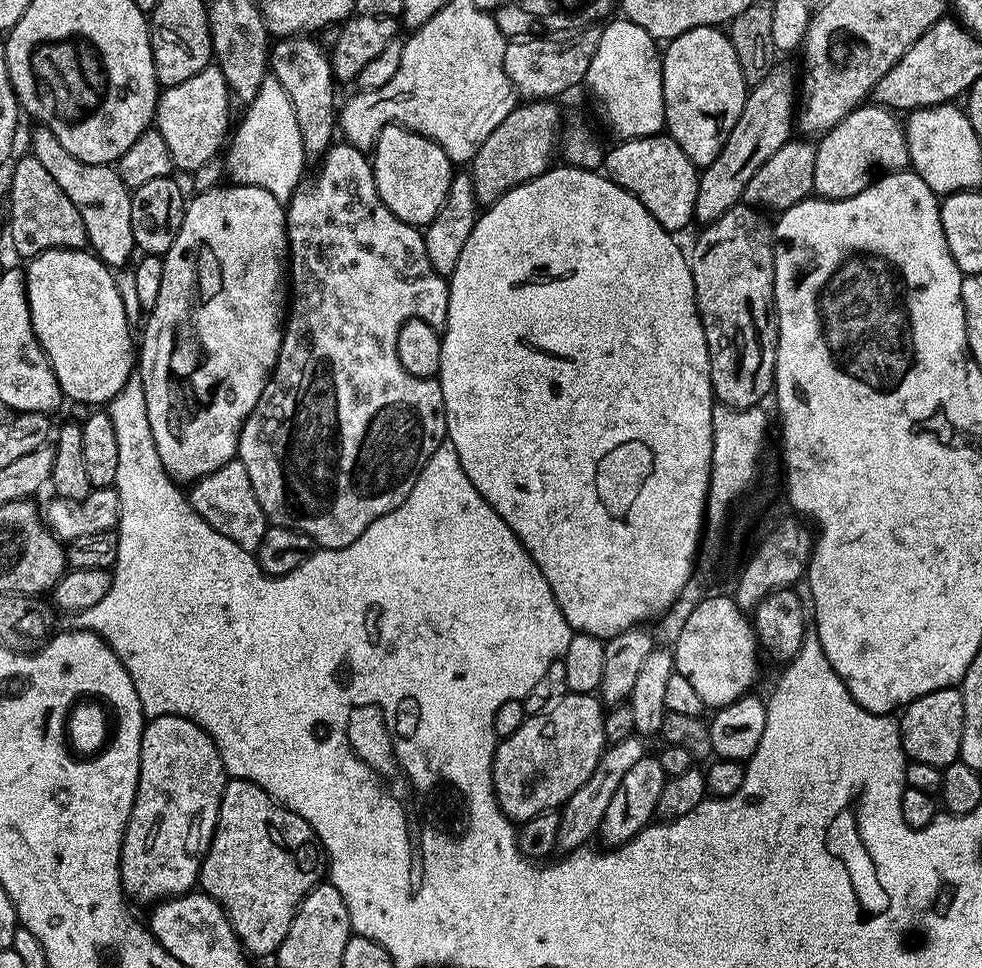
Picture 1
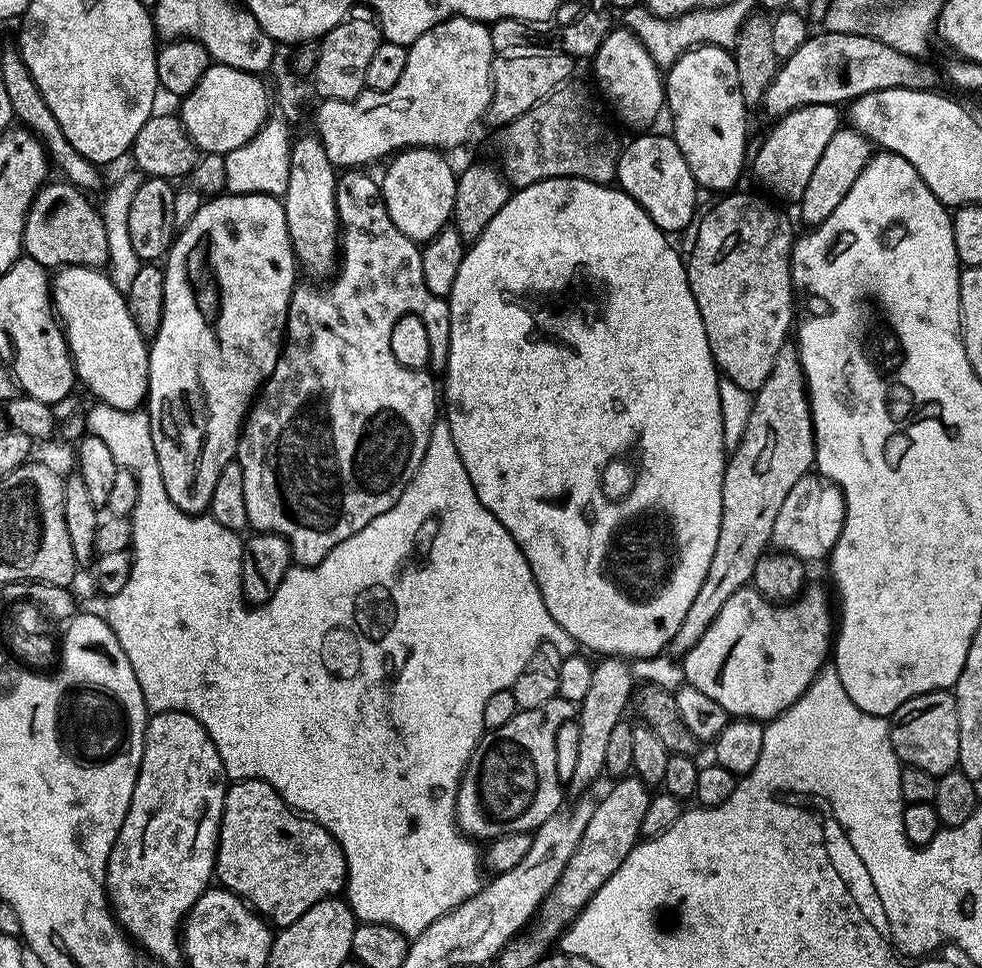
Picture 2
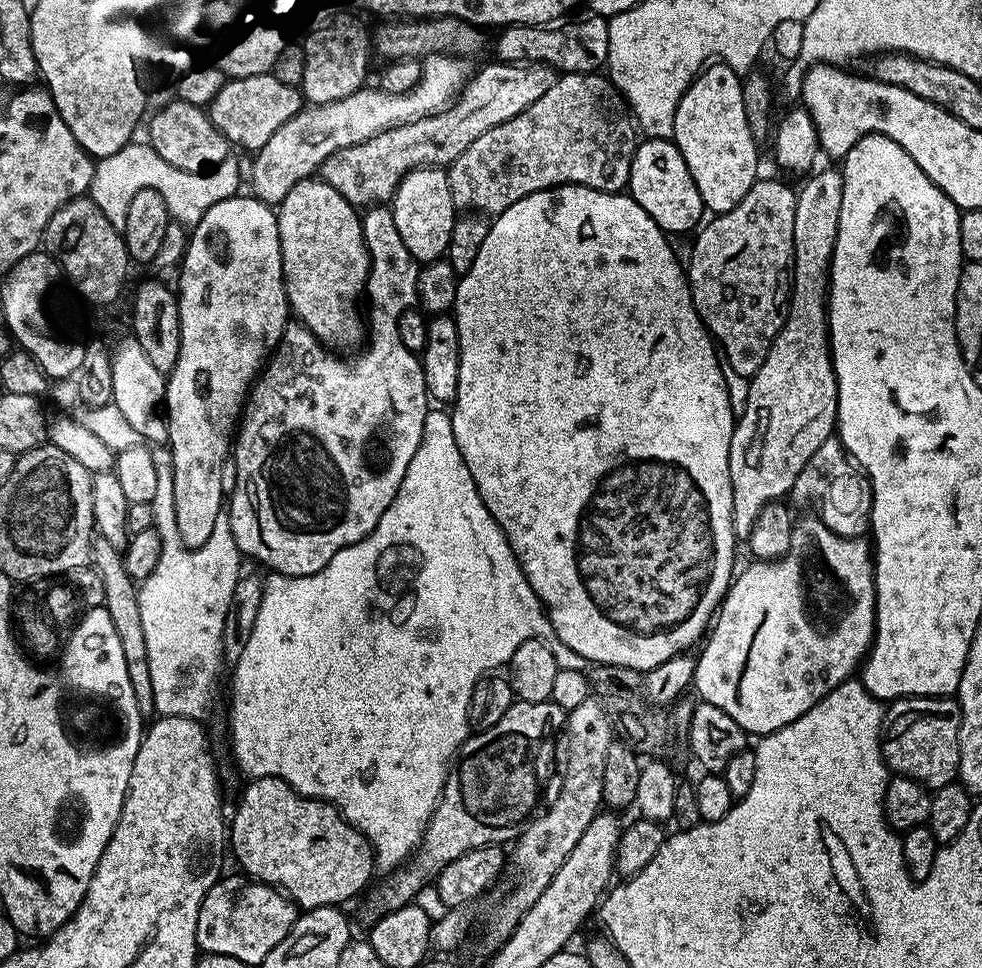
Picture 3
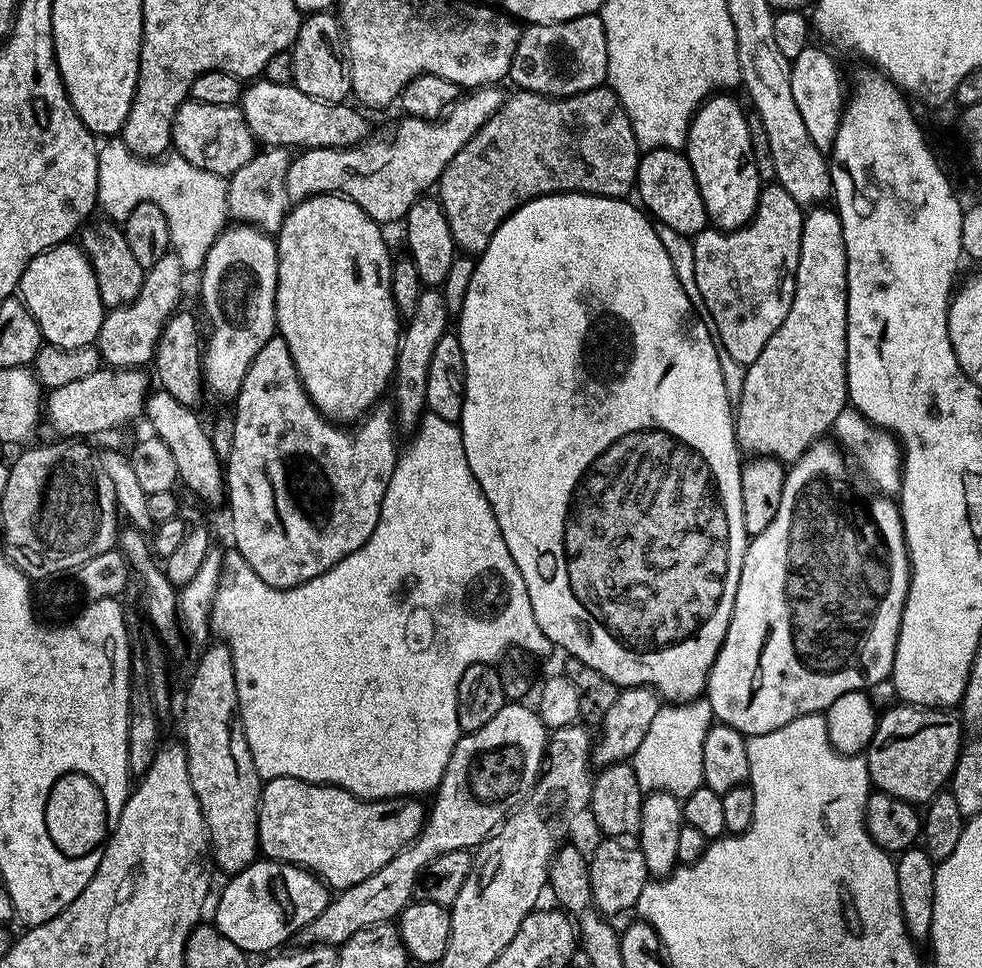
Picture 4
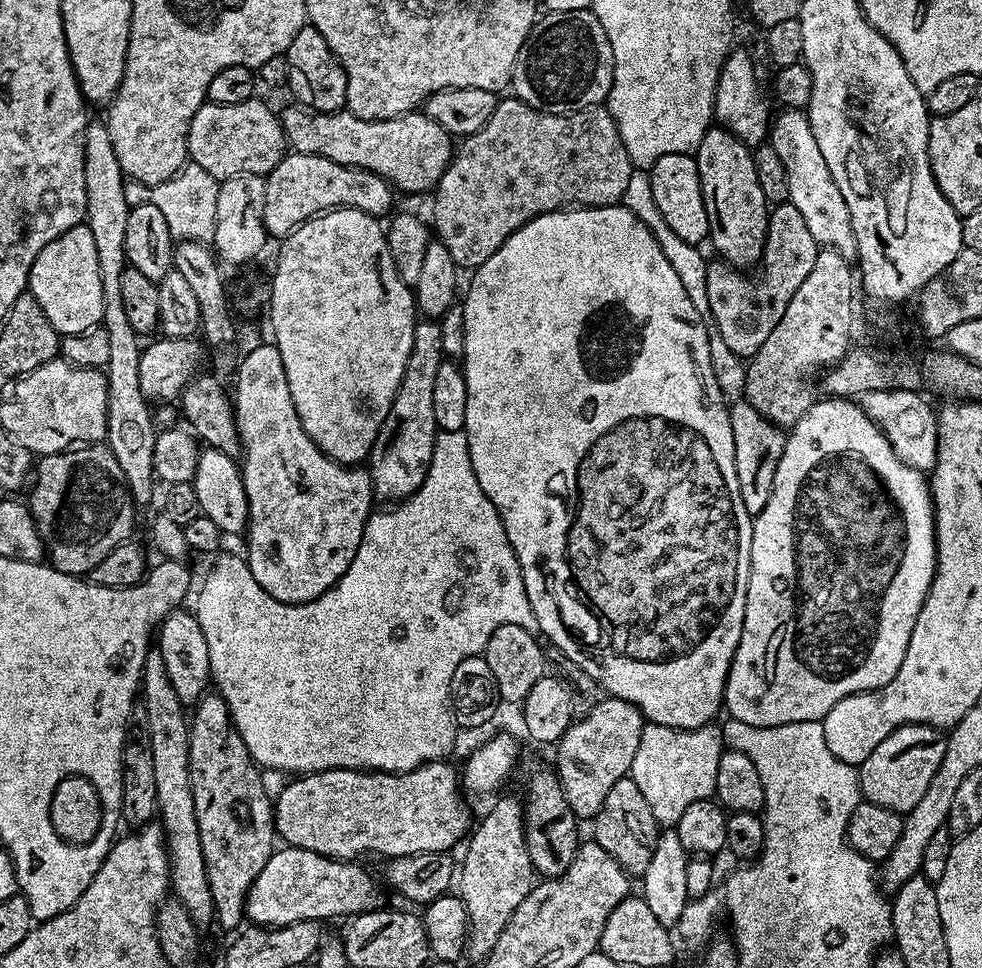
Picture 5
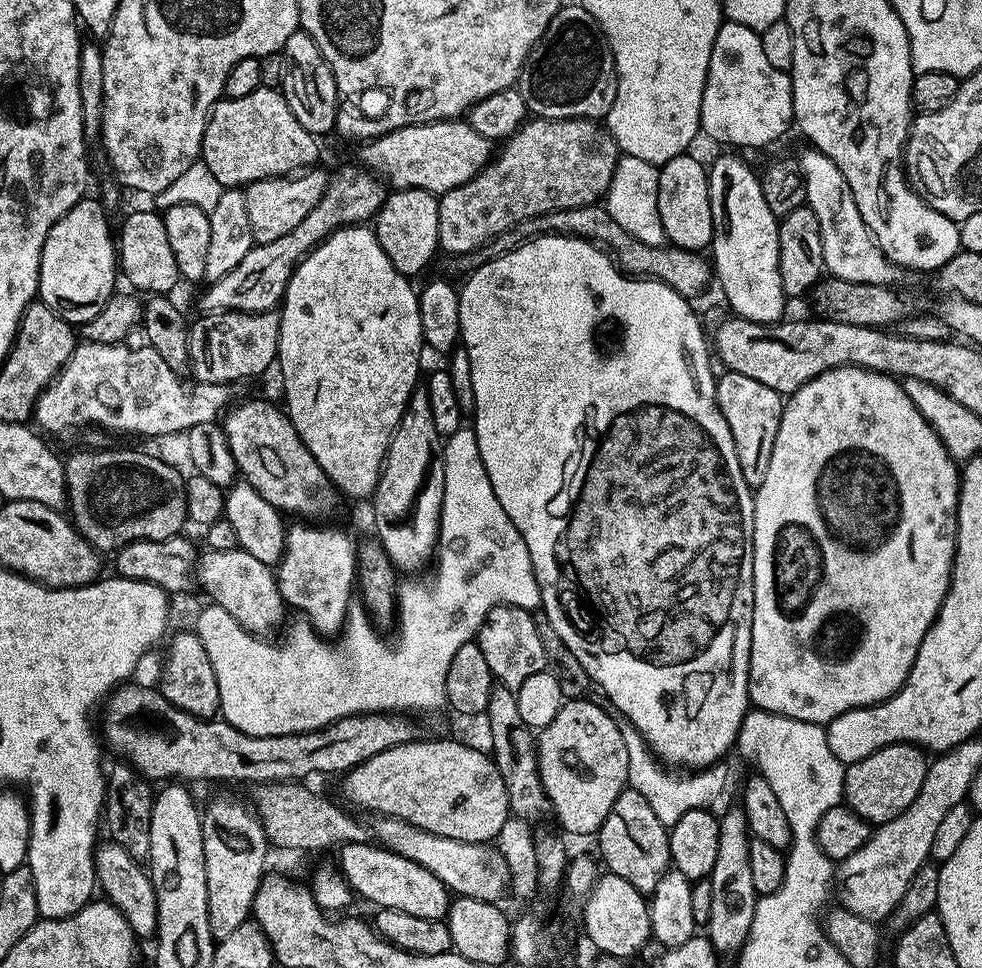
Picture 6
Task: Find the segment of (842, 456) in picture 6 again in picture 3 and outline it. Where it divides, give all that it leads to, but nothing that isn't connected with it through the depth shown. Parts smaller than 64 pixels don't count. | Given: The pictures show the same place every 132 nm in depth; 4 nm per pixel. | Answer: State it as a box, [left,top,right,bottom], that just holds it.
[694,515,876,737]

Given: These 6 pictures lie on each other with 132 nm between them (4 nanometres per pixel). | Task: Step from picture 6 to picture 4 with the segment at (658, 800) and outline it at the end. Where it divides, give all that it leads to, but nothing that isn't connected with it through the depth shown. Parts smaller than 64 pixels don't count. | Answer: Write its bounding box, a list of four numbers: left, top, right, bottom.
[630,698,714,800]

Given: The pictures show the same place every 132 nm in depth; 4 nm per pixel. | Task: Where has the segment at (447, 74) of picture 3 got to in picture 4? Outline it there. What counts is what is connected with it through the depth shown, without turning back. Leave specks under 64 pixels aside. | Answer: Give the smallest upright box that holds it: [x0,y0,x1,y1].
[227,146,293,234]

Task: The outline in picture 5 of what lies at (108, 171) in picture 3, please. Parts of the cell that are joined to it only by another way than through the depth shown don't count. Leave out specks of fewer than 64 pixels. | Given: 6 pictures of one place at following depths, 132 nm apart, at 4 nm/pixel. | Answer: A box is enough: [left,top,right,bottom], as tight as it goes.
[125,163,220,242]

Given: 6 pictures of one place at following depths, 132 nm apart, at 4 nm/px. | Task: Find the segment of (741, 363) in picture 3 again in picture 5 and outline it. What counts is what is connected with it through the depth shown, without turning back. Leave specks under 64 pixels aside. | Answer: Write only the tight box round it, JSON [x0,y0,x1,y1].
[706,202,820,358]

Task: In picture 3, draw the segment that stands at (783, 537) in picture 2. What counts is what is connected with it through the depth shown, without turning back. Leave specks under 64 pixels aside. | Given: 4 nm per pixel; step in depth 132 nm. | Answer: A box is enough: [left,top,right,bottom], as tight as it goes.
[790,436,873,536]

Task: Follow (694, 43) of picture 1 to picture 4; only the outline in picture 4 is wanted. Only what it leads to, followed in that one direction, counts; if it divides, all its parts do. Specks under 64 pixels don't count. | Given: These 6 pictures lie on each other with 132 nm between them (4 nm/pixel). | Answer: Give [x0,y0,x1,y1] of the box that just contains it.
[686,94,762,232]

